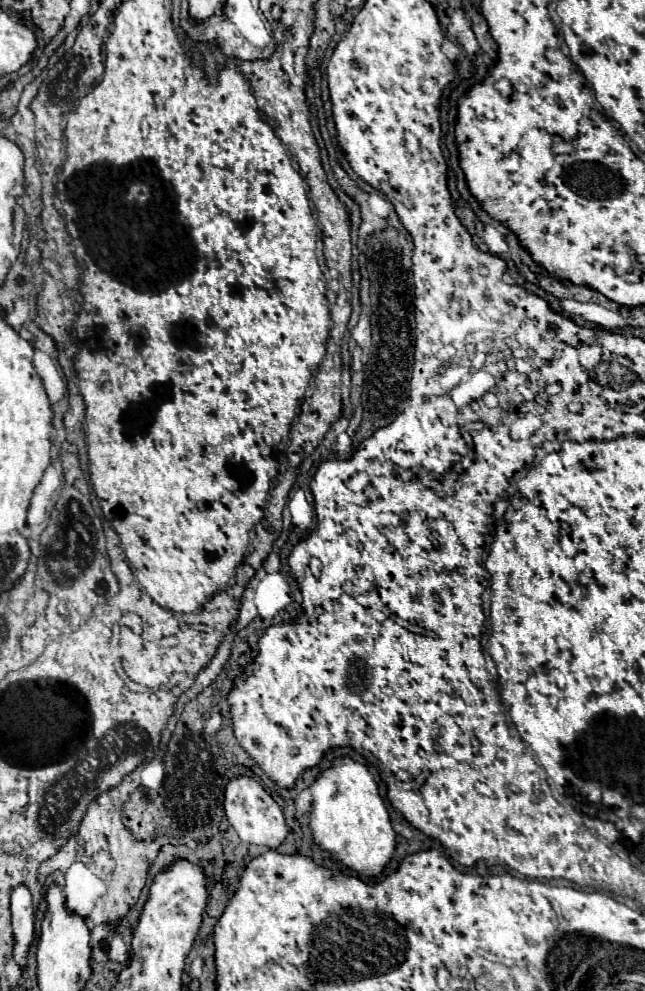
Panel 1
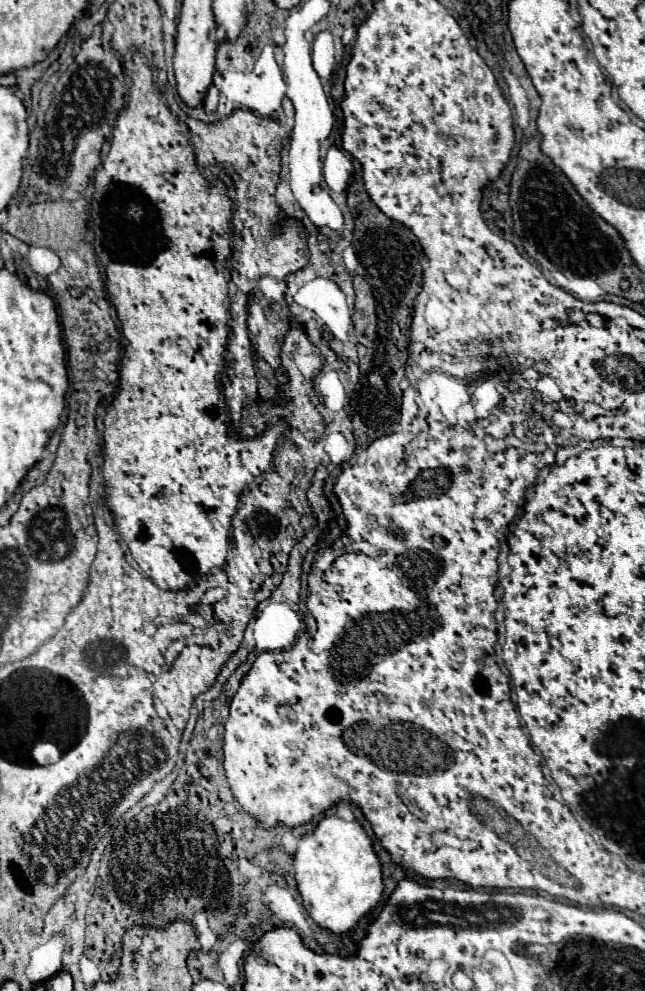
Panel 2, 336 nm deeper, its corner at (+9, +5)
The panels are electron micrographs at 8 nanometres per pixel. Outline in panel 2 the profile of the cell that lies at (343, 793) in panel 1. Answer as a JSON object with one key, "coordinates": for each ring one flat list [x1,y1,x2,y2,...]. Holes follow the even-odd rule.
{"coordinates":[[323,817,313,831,299,839,293,869,303,907,317,925,333,933,351,931,365,913,377,907,383,895,381,861,373,849,373,839,359,821]]}

